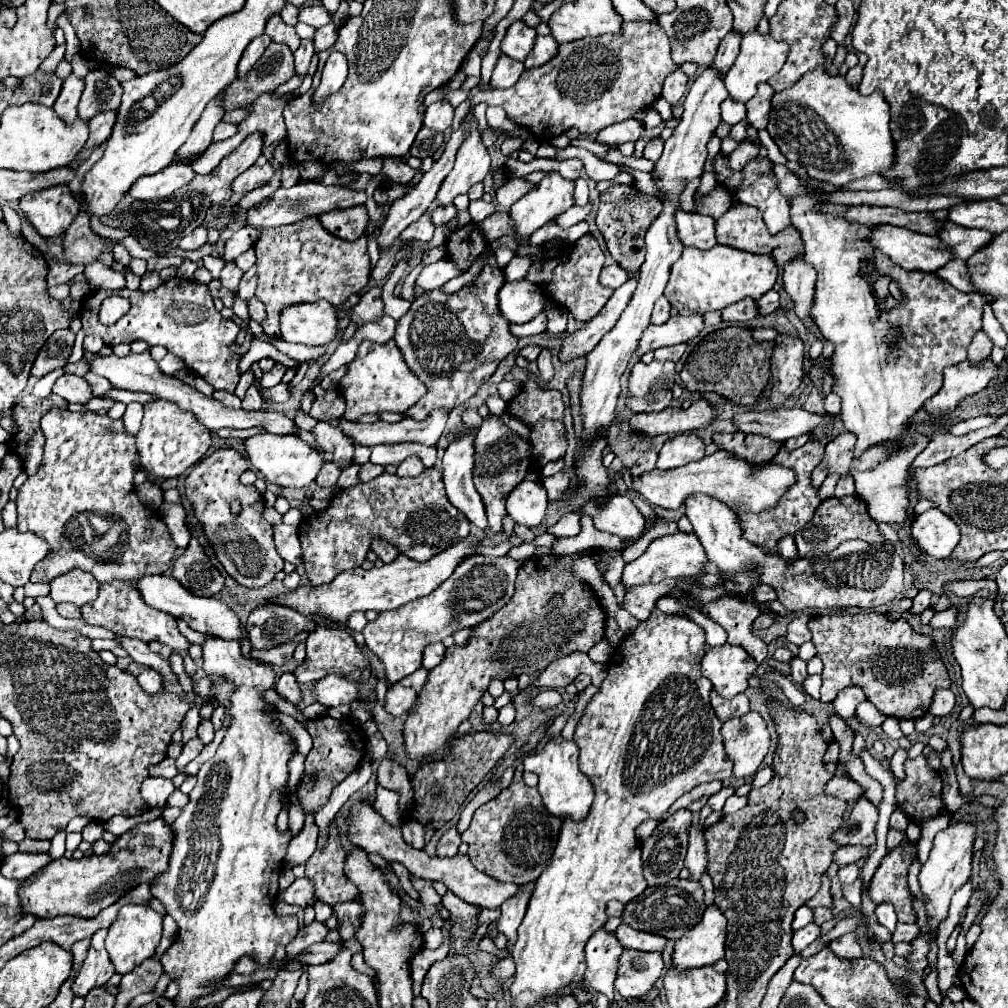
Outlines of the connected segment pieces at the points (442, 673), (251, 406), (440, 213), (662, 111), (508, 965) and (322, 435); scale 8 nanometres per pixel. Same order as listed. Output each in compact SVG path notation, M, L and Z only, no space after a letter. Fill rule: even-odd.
M598 548L582 550L570 556L532 556L520 566L512 600L494 616L474 626L472 636L464 646L454 644L452 648L446 648L442 662L428 672L428 678L404 724L404 744L410 758L422 760L426 756L444 756L448 752L452 732L456 732L470 716L472 708L480 702L494 678L506 680L522 674L532 676L544 670L550 662L572 652L588 652L602 640L606 612L600 598L586 580L572 572L572 562L580 556L590 556L598 570L602 574L606 572L606 564L600 560ZM556 594L562 596L562 606L552 610L548 602Z
M255 379L254 386L250 386L248 392L246 392L246 396L242 398L242 408L244 410L258 410L260 406L262 406L262 398L258 394L258 382Z
M448 204L448 206L438 206L432 210L432 222L434 224L446 224L456 216L456 206Z
M660 96L658 100L654 102L652 108L657 110L663 120L670 121L674 119L672 114L671 105L667 103L667 101Z
M508 956L508 958L504 958L504 960L500 960L496 966L494 966L494 976L496 978L500 978L502 982L506 982L512 974L514 974L514 962L512 962L512 958Z
M318 422L318 426L312 430L312 434L316 436L318 444L322 448L326 448L326 452L334 454L334 464L336 466L348 466L354 456L354 444L342 434L340 428L334 428L326 422Z

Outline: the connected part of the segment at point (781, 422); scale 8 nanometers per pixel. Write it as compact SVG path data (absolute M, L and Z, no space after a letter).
M776 408L764 412L742 412L734 414L732 424L738 432L744 434L760 434L776 442L786 442L792 436L800 436L806 432L814 432L816 428L826 428L832 424L832 416L818 416L810 414L804 408Z

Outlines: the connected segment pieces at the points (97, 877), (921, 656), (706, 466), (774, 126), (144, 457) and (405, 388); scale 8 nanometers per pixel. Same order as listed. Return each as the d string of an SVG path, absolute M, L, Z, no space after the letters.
M156 818L152 822L138 824L122 834L112 844L108 854L92 854L80 860L50 860L50 864L46 864L46 868L42 868L38 874L22 880L22 886L18 890L22 912L36 918L56 918L66 914L78 918L94 918L100 910L114 904L130 888L142 882L150 882L158 872L166 870L170 840L174 840L170 824L164 824L162 818Z
M840 610L834 614L826 614L826 616L814 616L808 622L808 628L812 632L812 642L818 650L816 656L820 656L820 660L824 662L822 696L820 696L824 698L824 702L834 702L836 694L850 684L874 682L874 706L878 706L882 714L892 716L892 718L920 718L928 712L934 690L950 688L948 670L942 658L938 658L932 646L932 640L928 636L916 634L912 626L908 624L908 620L904 618L898 622L890 622L884 614L876 614L876 612L852 614L848 610Z
M716 450L712 456L706 456L704 460L690 462L680 468L672 470L654 470L654 472L644 472L636 478L632 478L634 492L646 498L650 504L660 506L660 508L680 508L686 500L686 496L704 492L710 494L718 500L722 500L728 508L732 510L742 510L742 512L760 512L764 508L774 506L780 496L786 492L786 486L796 480L794 472L790 468L782 466L766 466L760 470L754 470L750 464L744 460L738 460L736 456L730 456L728 452Z
M816 68L794 86L772 96L766 130L786 160L798 162L810 178L844 186L852 180L878 174L894 162L888 110L882 92L876 90L870 96L862 96L846 84L846 76L830 76L824 68Z
M154 400L144 406L142 428L136 434L136 448L142 468L160 478L174 478L198 464L210 448L210 430L194 418L192 412L180 410L170 400Z
M394 340L388 344L362 342L356 358L348 364L348 372L342 378L338 390L346 400L346 420L358 420L364 414L380 414L384 410L404 414L426 394L424 382L418 380L418 376L406 366Z

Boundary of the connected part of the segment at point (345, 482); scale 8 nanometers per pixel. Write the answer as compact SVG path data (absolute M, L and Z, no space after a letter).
M352 464L349 468L341 472L337 481L337 486L340 489L349 488L355 486L360 482L358 473L360 470L359 464Z

